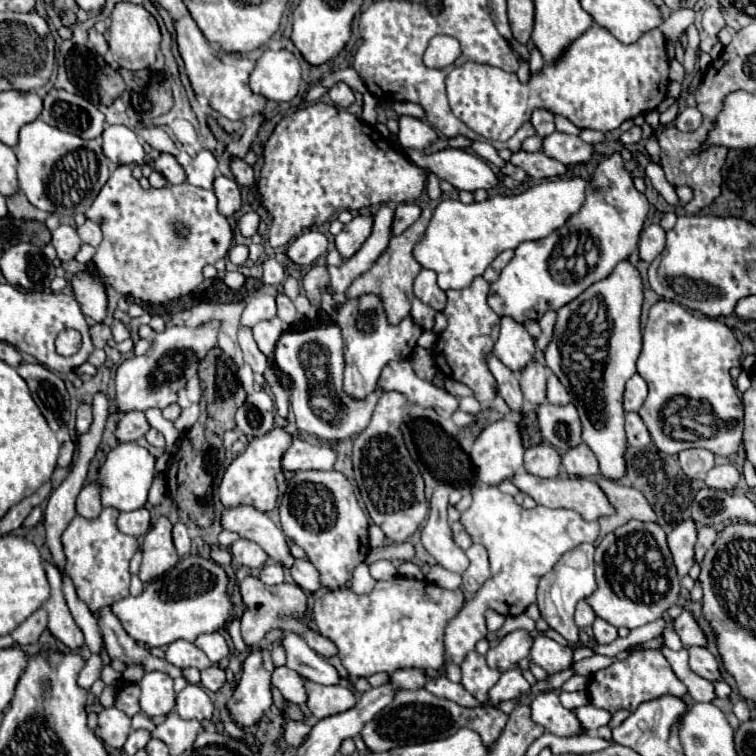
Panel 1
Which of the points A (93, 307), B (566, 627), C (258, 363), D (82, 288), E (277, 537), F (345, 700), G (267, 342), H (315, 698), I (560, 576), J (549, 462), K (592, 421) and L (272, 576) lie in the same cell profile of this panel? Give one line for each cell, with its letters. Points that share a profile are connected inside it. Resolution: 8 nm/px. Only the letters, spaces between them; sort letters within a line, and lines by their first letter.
A D
B I
C
E
F H
G
J
K
L

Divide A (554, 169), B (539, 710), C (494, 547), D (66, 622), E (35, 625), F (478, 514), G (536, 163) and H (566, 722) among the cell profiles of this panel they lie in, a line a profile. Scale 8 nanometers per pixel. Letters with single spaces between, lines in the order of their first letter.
A G
B H
C F
D
E

